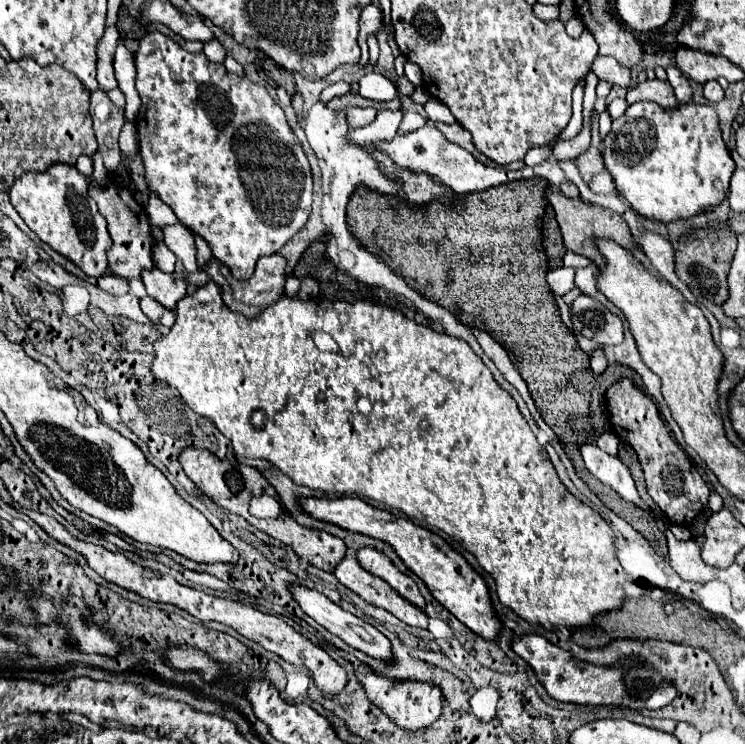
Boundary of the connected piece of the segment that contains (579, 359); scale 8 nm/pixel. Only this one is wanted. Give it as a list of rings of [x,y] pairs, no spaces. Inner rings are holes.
[[[541,178],[531,180],[515,180],[507,182],[503,186],[491,188],[491,196],[495,196],[495,208],[487,212],[487,216],[459,216],[459,208],[443,206],[443,216],[435,216],[431,220],[431,228],[419,224],[423,216],[395,216],[395,198],[381,196],[377,192],[371,192],[367,188],[357,188],[357,192],[351,196],[347,206],[347,224],[351,228],[351,234],[369,250],[375,252],[395,274],[403,276],[409,286],[413,286],[423,298],[433,300],[435,304],[443,306],[443,300],[451,300],[451,314],[459,318],[459,322],[467,324],[469,328],[479,328],[491,334],[509,354],[513,366],[521,374],[521,378],[527,382],[529,392],[535,400],[535,406],[539,408],[543,420],[547,426],[557,434],[565,454],[575,466],[577,476],[591,488],[591,492],[615,514],[619,514],[623,520],[627,520],[627,500],[623,500],[615,490],[601,484],[597,478],[591,476],[591,472],[585,468],[579,444],[573,440],[597,440],[605,428],[607,428],[607,416],[603,408],[587,408],[587,394],[573,392],[571,378],[549,378],[549,348],[551,352],[563,352],[563,360],[567,364],[575,364],[575,368],[589,368],[589,354],[585,354],[575,336],[567,330],[567,326],[559,318],[557,304],[553,300],[553,292],[549,290],[549,284],[545,280],[547,276],[547,256],[543,250],[543,214],[547,208],[545,200],[547,182]]]

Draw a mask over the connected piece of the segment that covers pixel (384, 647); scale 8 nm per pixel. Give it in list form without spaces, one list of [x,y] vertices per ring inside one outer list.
[[[295,586],[293,590],[293,596],[297,600],[297,604],[303,608],[305,614],[309,614],[317,624],[321,624],[325,630],[329,630],[331,634],[339,636],[343,642],[347,642],[349,646],[361,650],[363,654],[371,656],[371,658],[377,658],[377,660],[385,660],[385,662],[391,662],[393,660],[393,650],[391,650],[391,642],[371,624],[363,622],[361,618],[357,618],[355,614],[351,612],[345,612],[341,606],[337,606],[335,602],[331,602],[327,596],[323,596],[321,592],[315,592],[315,590],[307,590],[303,586]]]

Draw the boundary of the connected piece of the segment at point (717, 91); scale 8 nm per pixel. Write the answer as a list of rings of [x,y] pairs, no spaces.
[[[709,80],[707,84],[703,84],[703,96],[709,102],[719,102],[719,100],[723,100],[723,88],[719,86],[717,80]]]

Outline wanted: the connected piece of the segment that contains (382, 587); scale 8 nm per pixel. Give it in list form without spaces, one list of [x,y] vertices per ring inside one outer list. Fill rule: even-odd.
[[[347,554],[335,566],[333,574],[337,576],[337,580],[343,586],[353,590],[365,602],[379,606],[379,608],[385,608],[387,612],[397,616],[401,622],[405,622],[409,626],[419,626],[419,628],[427,626],[425,612],[415,608],[413,604],[409,604],[405,598],[401,598],[385,580],[379,580],[377,576],[363,570],[359,560],[355,558],[355,554]]]

